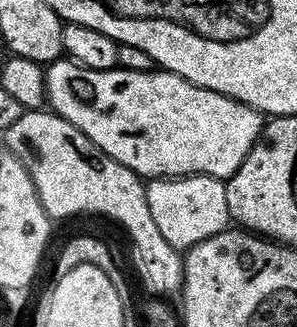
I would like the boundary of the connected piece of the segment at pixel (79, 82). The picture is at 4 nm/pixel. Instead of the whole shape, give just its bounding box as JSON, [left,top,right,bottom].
[45,58,263,181]

